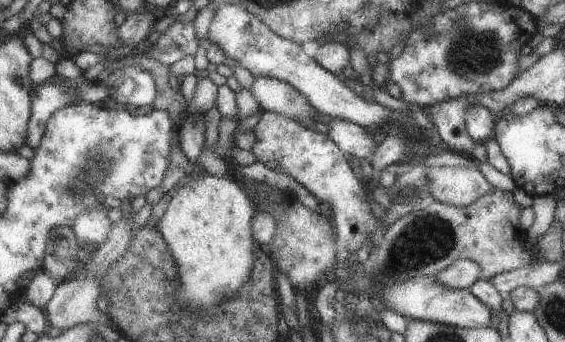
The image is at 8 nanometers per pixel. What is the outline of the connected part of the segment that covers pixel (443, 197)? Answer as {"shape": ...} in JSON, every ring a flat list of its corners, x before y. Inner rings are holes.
{"shape":[[474,164,468,166,428,167,426,180,430,186,430,201,452,206,468,206,494,187]]}

